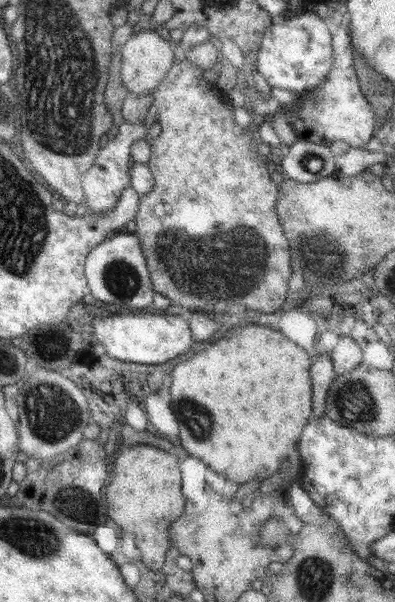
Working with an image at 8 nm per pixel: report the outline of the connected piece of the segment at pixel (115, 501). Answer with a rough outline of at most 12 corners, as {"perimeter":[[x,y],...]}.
{"perimeter":[[151,445],[115,456],[106,515],[160,571],[182,515],[175,455]]}

